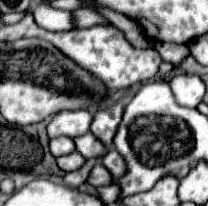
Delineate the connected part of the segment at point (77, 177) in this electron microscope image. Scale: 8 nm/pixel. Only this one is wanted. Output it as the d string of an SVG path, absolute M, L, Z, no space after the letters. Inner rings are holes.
M96 157L96 159L88 159L84 167L76 169L76 171L72 171L72 173L66 173L66 175L64 175L64 183L70 185L70 187L78 187L78 185L86 183L88 173L90 173L90 169L96 165L96 161L98 161L98 157Z

